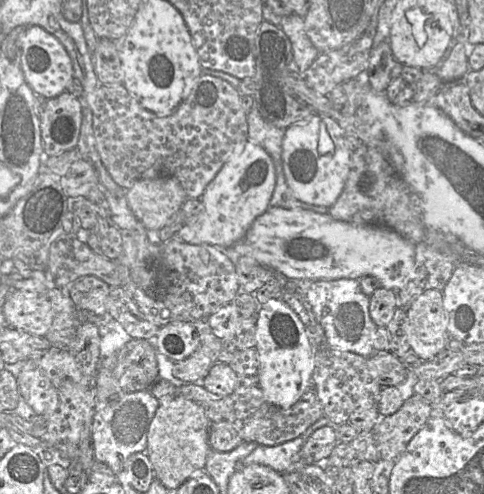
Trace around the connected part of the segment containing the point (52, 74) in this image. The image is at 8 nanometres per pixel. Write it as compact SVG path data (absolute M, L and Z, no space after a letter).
M30 25L21 30L16 39L18 63L26 83L35 94L46 99L59 96L73 76L72 60L60 41L51 33L38 25Z

